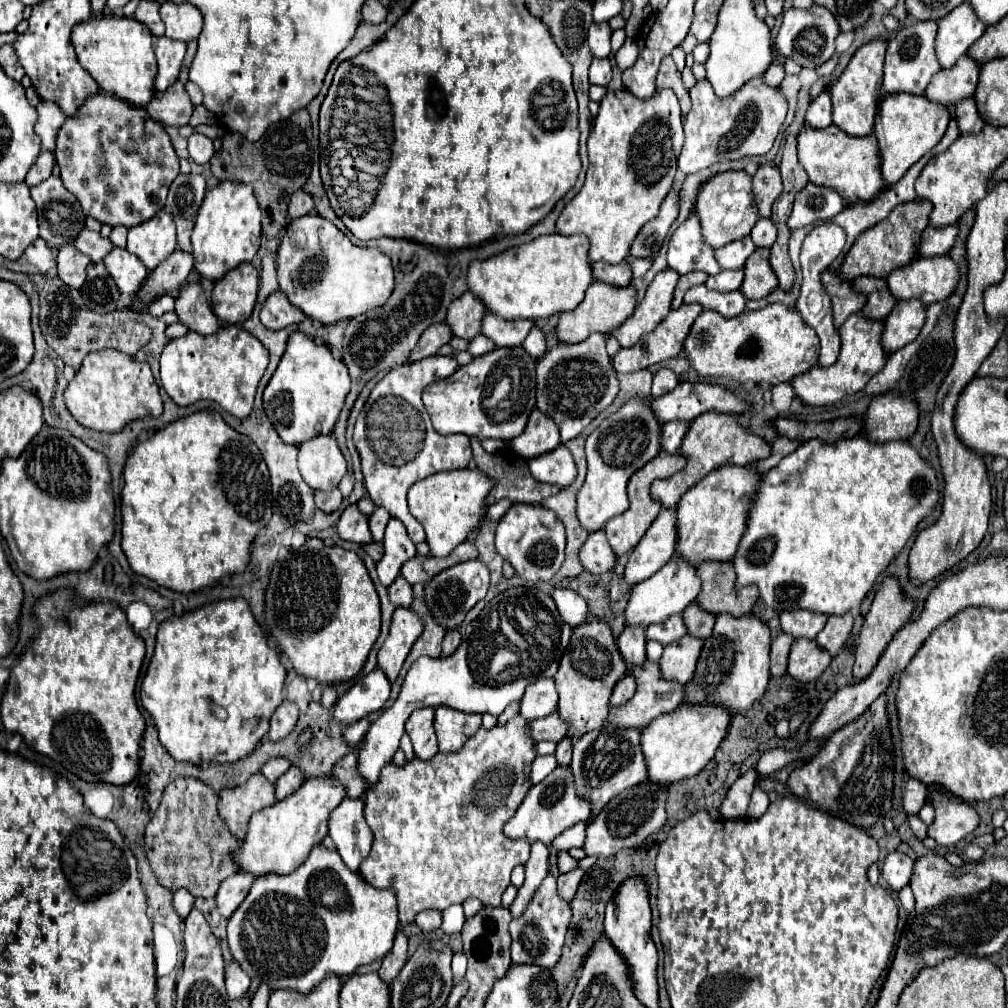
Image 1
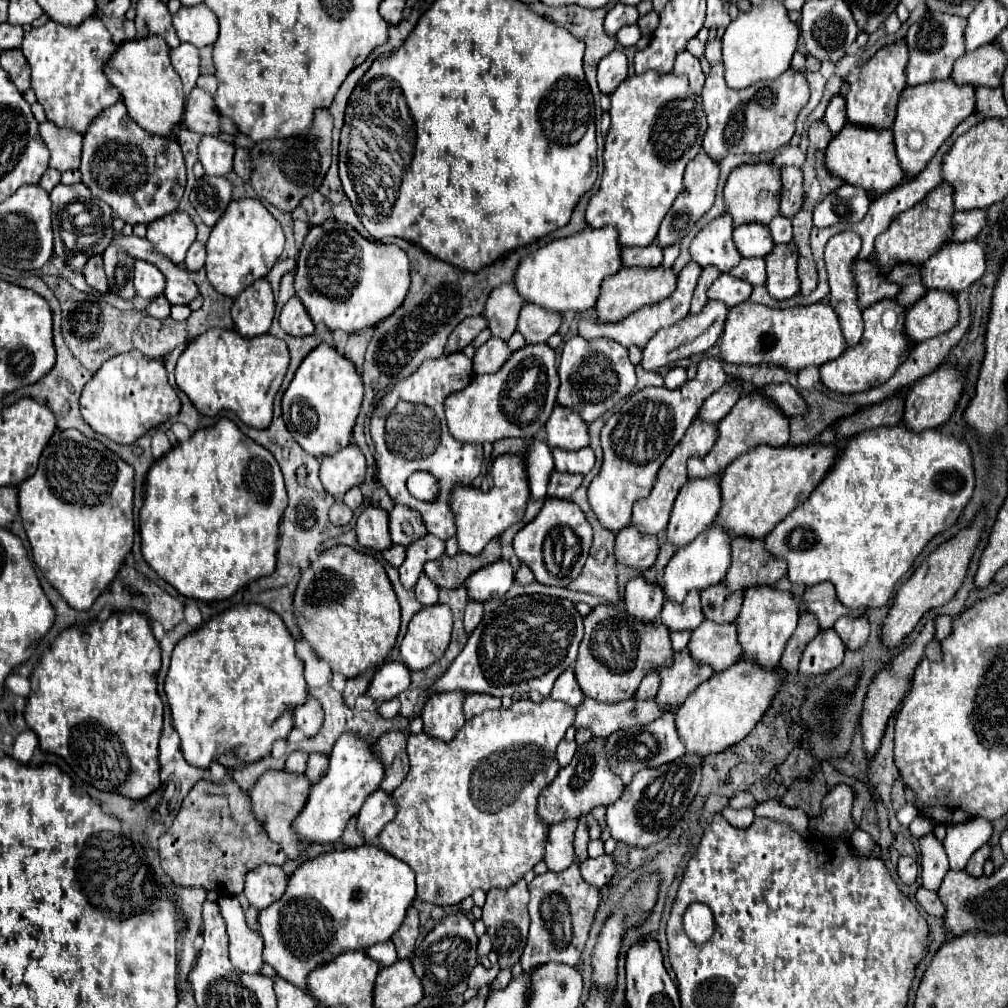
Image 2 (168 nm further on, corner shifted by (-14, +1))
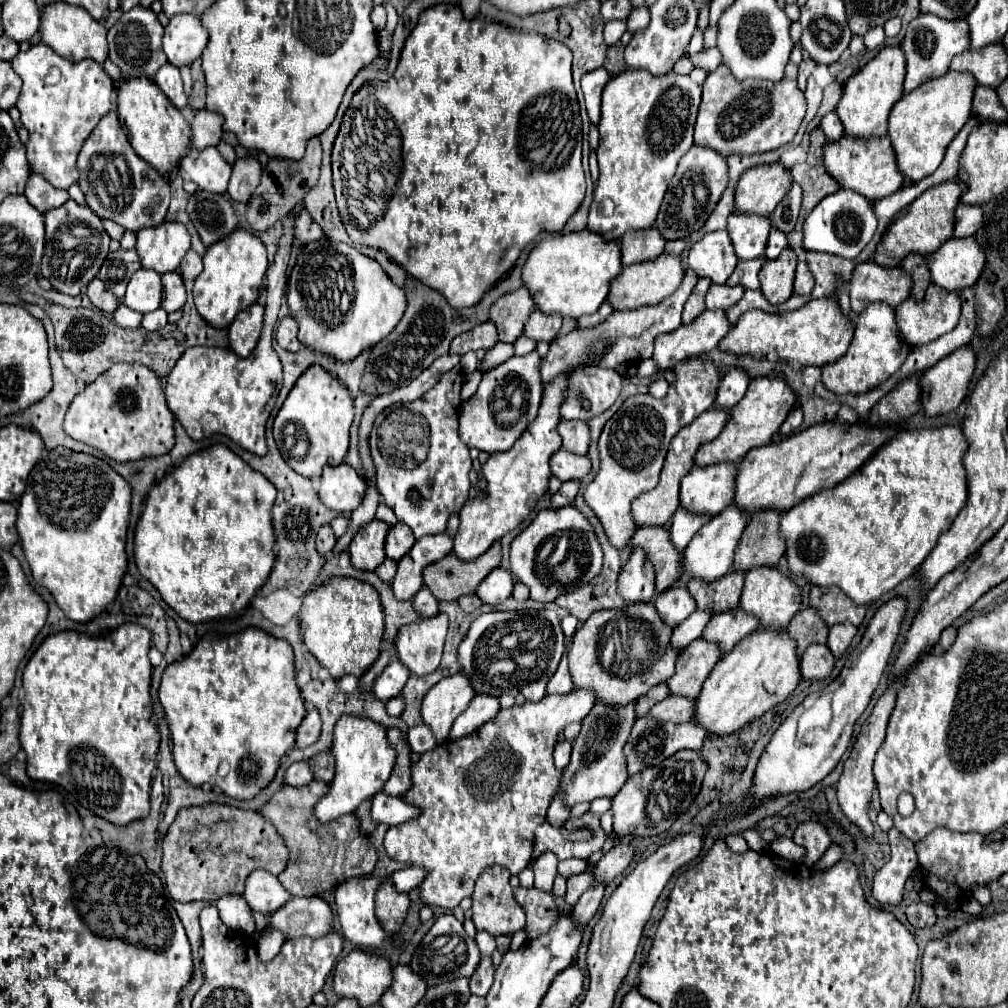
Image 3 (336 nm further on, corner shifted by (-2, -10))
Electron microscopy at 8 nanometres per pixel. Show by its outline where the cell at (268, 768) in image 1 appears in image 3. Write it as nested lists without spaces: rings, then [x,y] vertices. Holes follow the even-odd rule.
[[[294,762],[286,770],[286,784],[290,784],[290,786],[306,786],[312,780],[314,780],[314,776],[310,774],[310,764],[308,762]]]

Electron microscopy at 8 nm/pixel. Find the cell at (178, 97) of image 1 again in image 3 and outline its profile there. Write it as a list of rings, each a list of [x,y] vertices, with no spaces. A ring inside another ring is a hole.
[[[196,110],[192,120],[192,146],[196,150],[204,150],[210,146],[218,146],[222,138],[222,116],[210,110]]]

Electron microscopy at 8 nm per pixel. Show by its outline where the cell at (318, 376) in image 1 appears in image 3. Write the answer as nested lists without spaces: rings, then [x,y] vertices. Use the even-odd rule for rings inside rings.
[[[310,366],[298,378],[274,420],[274,440],[294,472],[304,478],[314,478],[322,474],[324,466],[338,466],[344,462],[354,420],[352,402],[346,386],[320,366]]]

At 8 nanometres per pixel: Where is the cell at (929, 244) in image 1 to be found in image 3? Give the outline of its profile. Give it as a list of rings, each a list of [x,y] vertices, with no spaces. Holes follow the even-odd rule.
[[[960,204],[956,210],[956,226],[954,226],[954,236],[972,236],[978,226],[982,224],[982,208],[978,206],[966,206]]]

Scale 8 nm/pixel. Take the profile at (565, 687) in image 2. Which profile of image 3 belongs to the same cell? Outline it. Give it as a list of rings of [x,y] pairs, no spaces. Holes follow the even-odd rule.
[[[564,652],[564,658],[562,658],[558,670],[554,672],[554,676],[550,678],[546,692],[548,694],[568,694],[572,688],[574,688],[574,684],[572,684],[570,672],[568,672],[568,660],[566,660],[566,652]]]

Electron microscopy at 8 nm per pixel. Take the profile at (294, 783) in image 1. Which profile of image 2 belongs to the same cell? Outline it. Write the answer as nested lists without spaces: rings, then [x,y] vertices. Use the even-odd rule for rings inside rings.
[[[312,753],[308,757],[308,765],[306,765],[304,775],[314,785],[314,783],[318,783],[318,779],[322,779],[322,775],[326,775],[326,769],[328,769],[328,757],[320,755],[320,753]]]

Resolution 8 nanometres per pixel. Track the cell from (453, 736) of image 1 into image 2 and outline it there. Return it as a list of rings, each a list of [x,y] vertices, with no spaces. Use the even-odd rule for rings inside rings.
[[[466,695],[464,699],[464,717],[472,719],[474,715],[482,715],[482,711],[500,709],[500,699],[490,695]]]

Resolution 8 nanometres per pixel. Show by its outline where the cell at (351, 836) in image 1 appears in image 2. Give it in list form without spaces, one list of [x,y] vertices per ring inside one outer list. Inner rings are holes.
[[[380,789],[374,791],[356,815],[358,833],[366,843],[374,843],[384,831],[386,823],[394,819],[394,815],[396,815],[396,807],[390,793],[384,793]]]

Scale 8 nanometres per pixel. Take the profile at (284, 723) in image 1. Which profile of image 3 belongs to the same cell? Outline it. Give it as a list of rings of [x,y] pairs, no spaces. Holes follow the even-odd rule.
[[[310,710],[304,718],[304,722],[300,724],[298,728],[298,740],[296,740],[296,746],[298,748],[306,748],[310,744],[314,744],[318,740],[318,734],[322,732],[322,720],[320,720],[320,714],[318,710]]]

